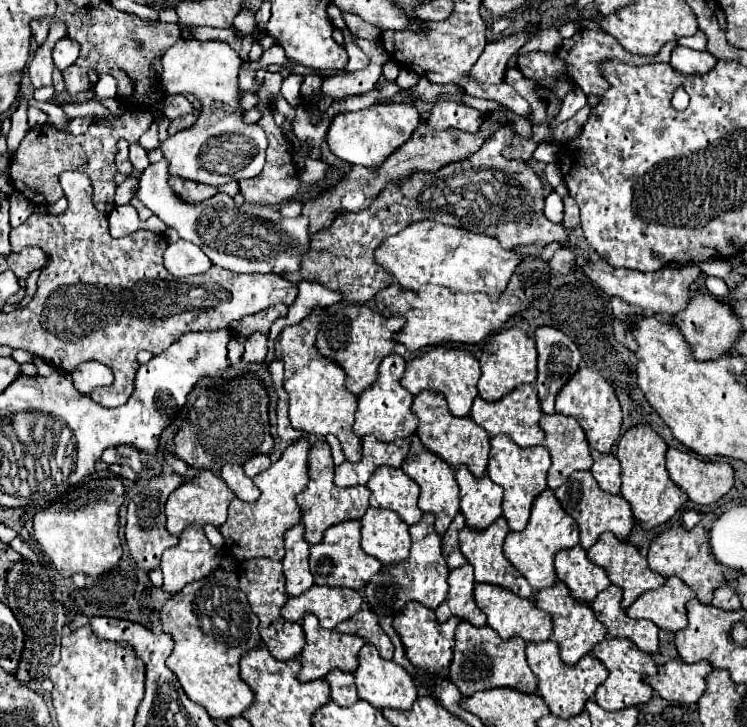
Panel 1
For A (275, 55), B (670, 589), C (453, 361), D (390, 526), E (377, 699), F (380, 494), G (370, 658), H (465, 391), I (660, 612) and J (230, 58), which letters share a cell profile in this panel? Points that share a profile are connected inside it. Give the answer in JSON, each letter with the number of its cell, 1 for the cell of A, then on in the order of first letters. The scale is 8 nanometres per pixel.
{"A":1,"B":2,"C":3,"D":4,"E":5,"F":6,"G":5,"H":3,"I":2,"J":7}

